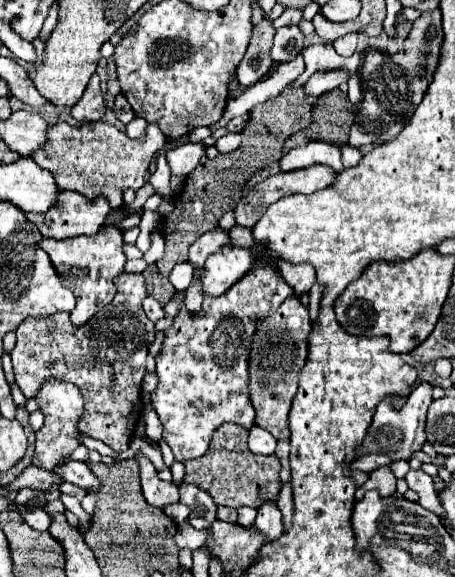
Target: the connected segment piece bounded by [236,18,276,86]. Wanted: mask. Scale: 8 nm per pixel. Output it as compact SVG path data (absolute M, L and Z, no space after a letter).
M262 18L262 22L252 28L248 50L236 70L236 78L240 86L252 86L272 70L270 48L272 48L274 34L276 30L272 26L272 20L268 18Z

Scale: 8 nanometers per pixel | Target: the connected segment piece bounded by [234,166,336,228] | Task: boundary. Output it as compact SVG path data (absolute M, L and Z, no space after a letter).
M312 166L312 168L302 168L300 172L278 172L276 176L270 176L266 178L264 182L260 182L258 186L254 186L252 190L246 190L242 194L242 200L238 202L236 210L234 210L234 218L236 218L236 224L238 226L244 226L244 228L254 228L256 222L260 220L260 216L264 214L264 210L274 204L276 200L284 198L284 196L290 196L290 194L312 194L312 192L318 192L318 190L324 190L324 188L330 188L336 180L336 172L328 166Z

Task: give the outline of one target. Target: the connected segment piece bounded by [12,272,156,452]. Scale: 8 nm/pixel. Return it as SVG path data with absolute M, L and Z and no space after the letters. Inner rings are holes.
M124 272L114 284L114 300L80 328L70 324L70 314L66 312L44 320L24 320L16 330L12 366L16 386L26 398L36 398L48 378L78 386L84 398L84 414L78 424L80 432L102 440L116 452L124 452L142 416L140 384L146 372L148 344L154 342L156 328L142 310L142 300L146 298L144 276Z

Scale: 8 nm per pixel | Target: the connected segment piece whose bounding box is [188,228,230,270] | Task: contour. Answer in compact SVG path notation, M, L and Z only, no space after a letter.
M220 228L212 230L212 232L204 234L204 236L200 236L200 240L196 240L196 242L192 244L192 248L190 248L190 258L188 258L188 262L190 262L196 270L202 268L204 260L208 258L208 254L212 254L216 248L222 248L222 244L228 242L228 240L230 240L228 234L224 234Z

